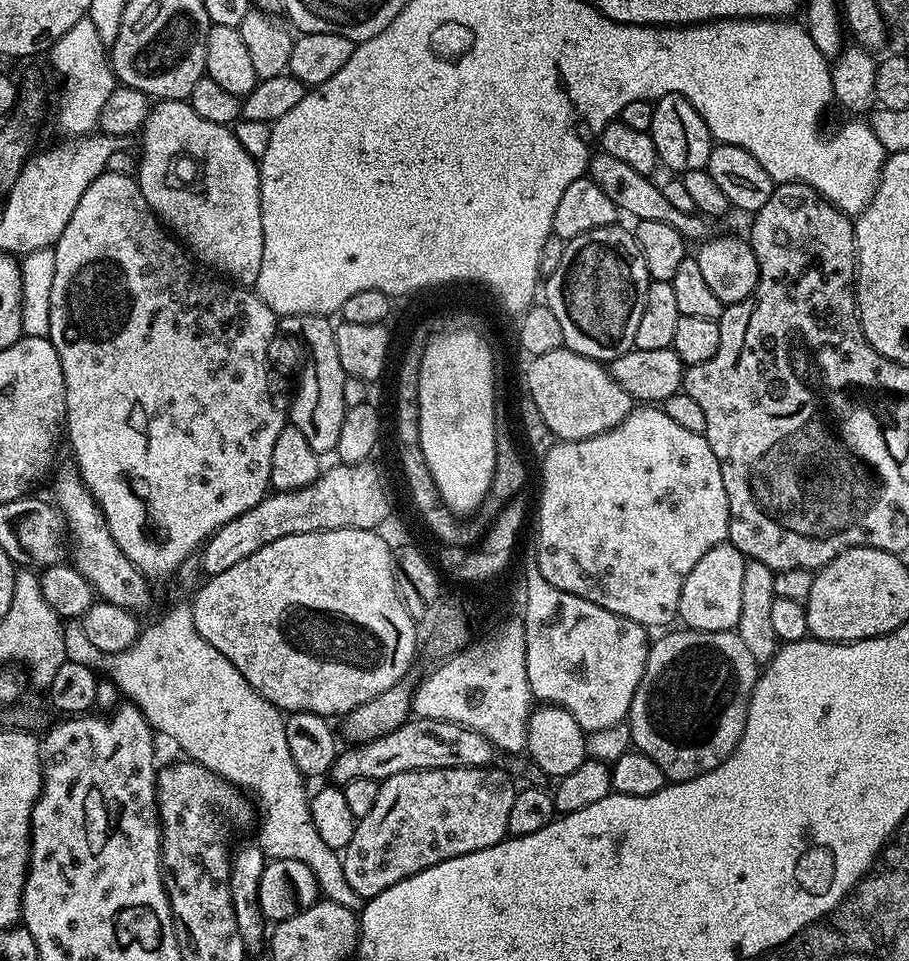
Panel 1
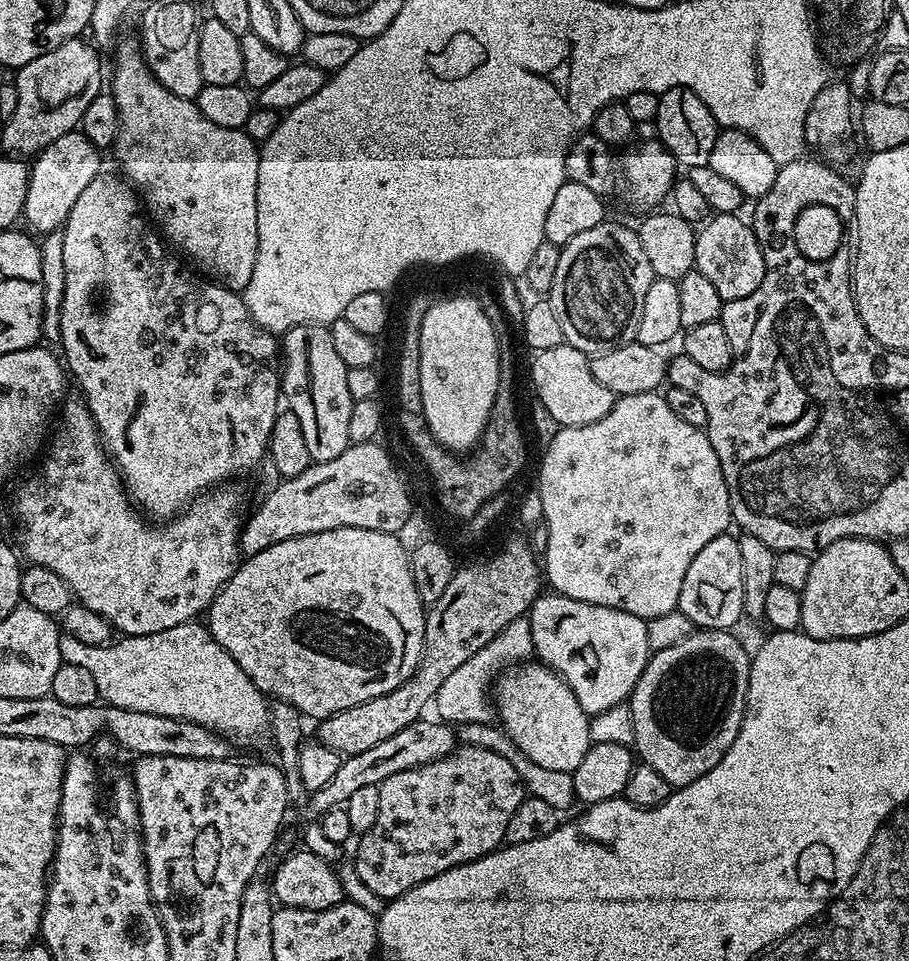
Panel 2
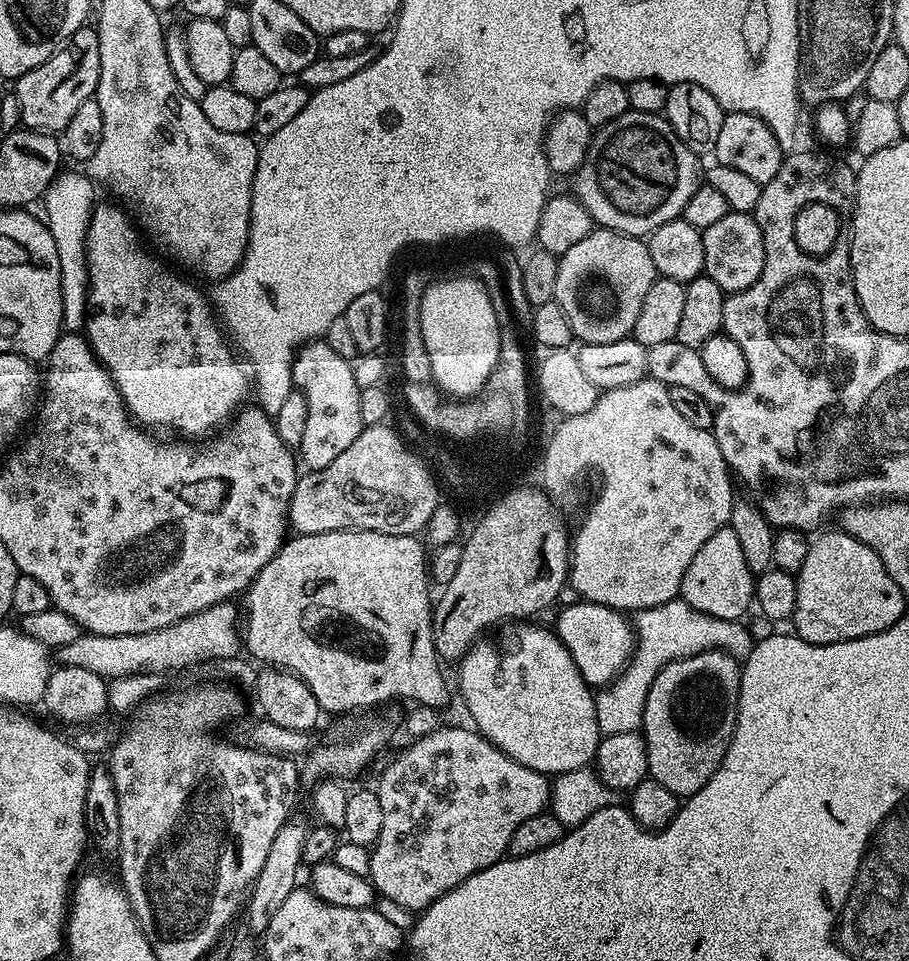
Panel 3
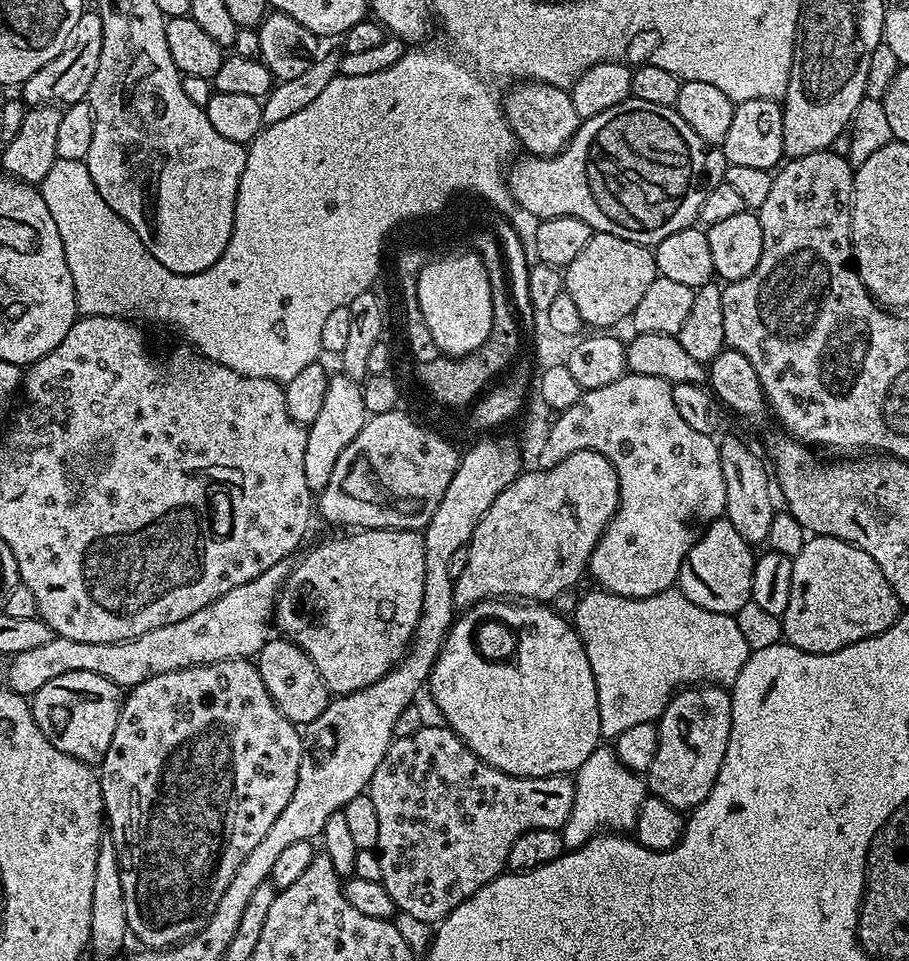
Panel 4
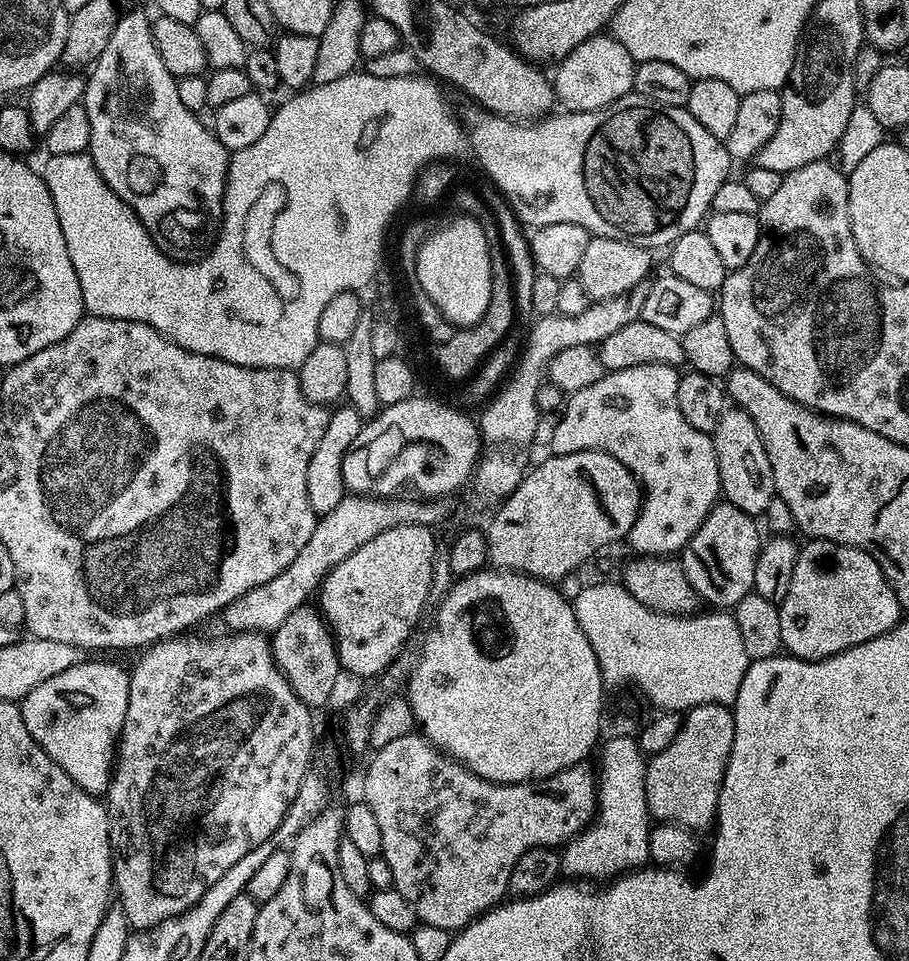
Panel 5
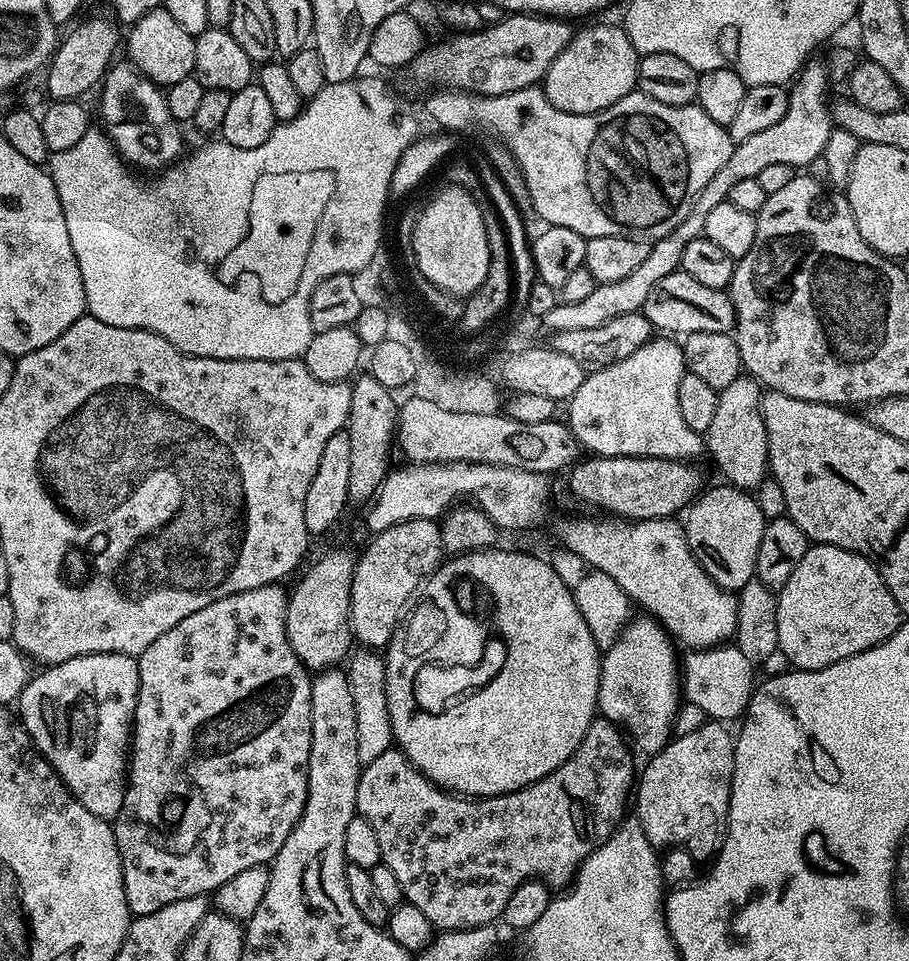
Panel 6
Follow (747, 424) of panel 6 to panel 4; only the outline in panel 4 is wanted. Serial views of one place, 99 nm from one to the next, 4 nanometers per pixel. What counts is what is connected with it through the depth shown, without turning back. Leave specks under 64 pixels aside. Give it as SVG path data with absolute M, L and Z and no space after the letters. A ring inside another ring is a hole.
M728 436L725 440L721 439L719 445L722 482L726 482L724 516L732 523L734 530L738 530L738 534L742 534L742 538L746 538L748 544L763 545L770 534L770 522L774 511L774 505L772 505L774 488L770 483L769 469L763 459L760 461L756 457L755 450L748 448L747 442L739 440L736 436Z

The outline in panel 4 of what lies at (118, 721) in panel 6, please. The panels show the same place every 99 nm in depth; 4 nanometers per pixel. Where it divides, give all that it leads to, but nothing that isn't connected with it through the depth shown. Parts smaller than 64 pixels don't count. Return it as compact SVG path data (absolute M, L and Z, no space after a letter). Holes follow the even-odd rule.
M89 672L61 674L59 678L50 678L50 682L46 682L46 686L39 688L31 697L30 703L34 722L38 722L38 730L42 730L42 734L46 734L46 738L50 742L54 742L54 746L58 746L58 750L78 758L83 764L99 765L110 746L110 738L114 738L114 726L118 726L122 692L114 682Z

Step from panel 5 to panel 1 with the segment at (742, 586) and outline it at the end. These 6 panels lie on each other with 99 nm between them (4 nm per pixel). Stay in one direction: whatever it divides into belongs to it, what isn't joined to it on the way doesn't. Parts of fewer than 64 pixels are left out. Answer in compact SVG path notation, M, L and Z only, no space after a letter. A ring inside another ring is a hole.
M725 542L706 550L701 560L695 564L694 570L686 578L680 595L679 619L684 619L683 627L694 632L726 632L735 629L738 622L738 610L742 610L742 570L744 557L731 542Z

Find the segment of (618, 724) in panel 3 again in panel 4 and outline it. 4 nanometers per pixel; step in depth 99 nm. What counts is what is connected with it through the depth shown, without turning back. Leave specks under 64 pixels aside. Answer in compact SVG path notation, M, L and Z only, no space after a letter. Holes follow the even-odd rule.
M679 590L659 592L657 596L647 596L646 598L626 598L613 592L595 591L586 594L584 592L579 597L576 611L571 614L570 620L576 629L576 633L580 635L580 640L583 642L584 649L586 650L586 658L590 662L590 670L594 674L594 682L598 690L598 718L600 719L601 737L615 738L618 734L622 734L622 730L631 730L634 726L642 726L643 724L659 721L660 716L666 710L668 703L672 701L673 695L677 690L685 686L695 686L701 682L730 686L738 678L742 666L746 666L749 648L744 635L738 630L738 622L735 615L727 612L711 612L706 610L702 606L690 602L690 598L686 598L684 593Z

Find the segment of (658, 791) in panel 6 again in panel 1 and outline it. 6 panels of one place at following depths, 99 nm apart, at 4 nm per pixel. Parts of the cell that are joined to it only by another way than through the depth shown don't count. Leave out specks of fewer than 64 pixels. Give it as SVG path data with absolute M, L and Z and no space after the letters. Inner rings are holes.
M665 631L651 641L646 658L646 670L634 698L626 723L637 752L644 752L662 766L669 781L693 780L714 770L738 746L748 721L748 707L756 685L758 665L754 654L746 650L735 631L726 632Z

